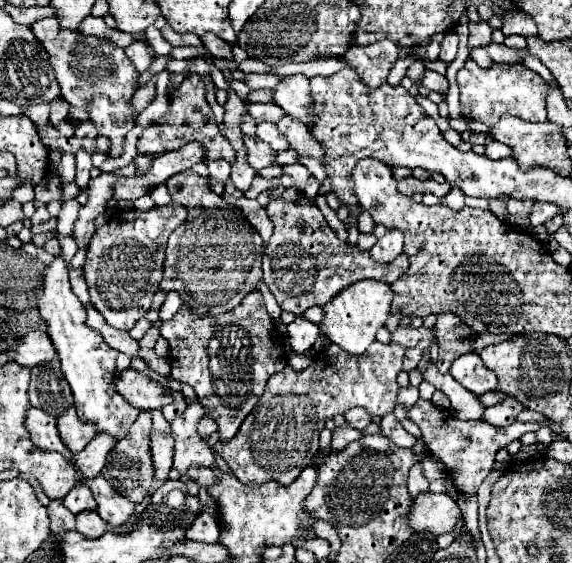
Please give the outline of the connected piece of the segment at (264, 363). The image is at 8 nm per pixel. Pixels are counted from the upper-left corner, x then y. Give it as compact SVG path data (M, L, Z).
M260 292L248 294L240 306L236 306L228 314L220 314L216 318L212 316L196 316L190 312L188 306L182 306L172 320L164 322L160 326L160 334L170 344L170 364L172 364L172 378L184 384L190 384L196 392L196 400L202 404L204 414L214 418L218 424L220 442L230 442L244 418L252 412L252 408L258 404L260 396L264 394L264 386L268 378L276 372L282 372L286 366L286 354L284 354L284 336L278 330L278 326L272 322L264 308L264 300Z

